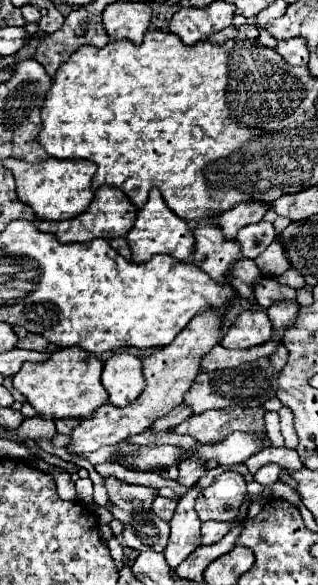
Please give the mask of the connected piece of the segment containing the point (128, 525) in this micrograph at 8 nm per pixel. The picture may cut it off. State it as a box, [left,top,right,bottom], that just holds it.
[106,478,170,552]

